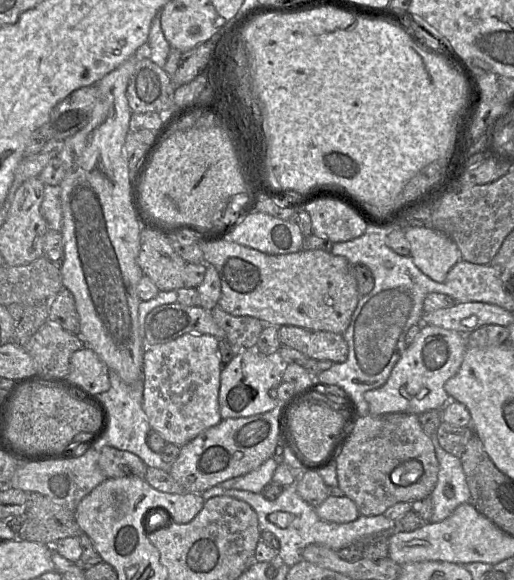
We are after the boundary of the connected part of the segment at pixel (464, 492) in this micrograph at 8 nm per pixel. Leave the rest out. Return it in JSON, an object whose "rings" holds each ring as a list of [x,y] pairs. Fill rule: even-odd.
{"rings":[[[436,434],[430,436],[439,463],[438,480],[430,494],[433,513],[429,522],[447,519],[463,503],[470,502],[470,490],[460,458],[446,452]]]}

